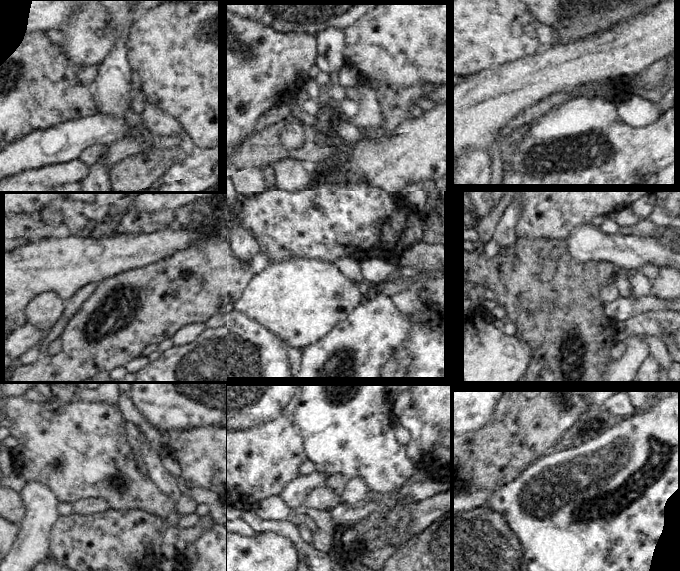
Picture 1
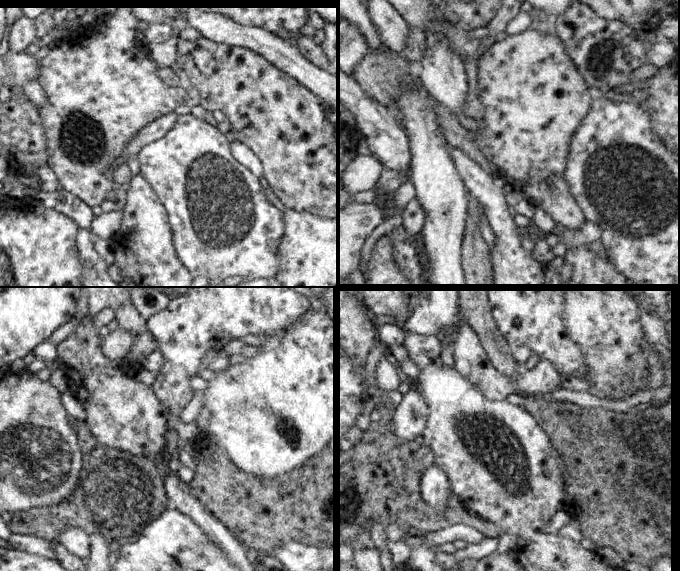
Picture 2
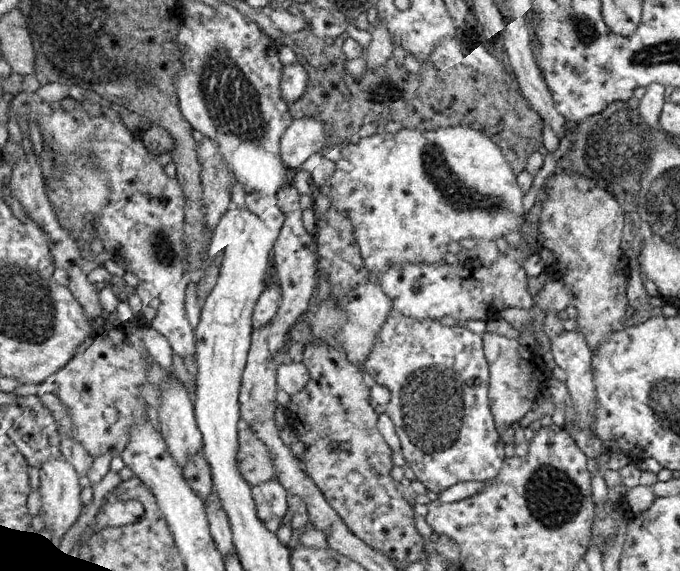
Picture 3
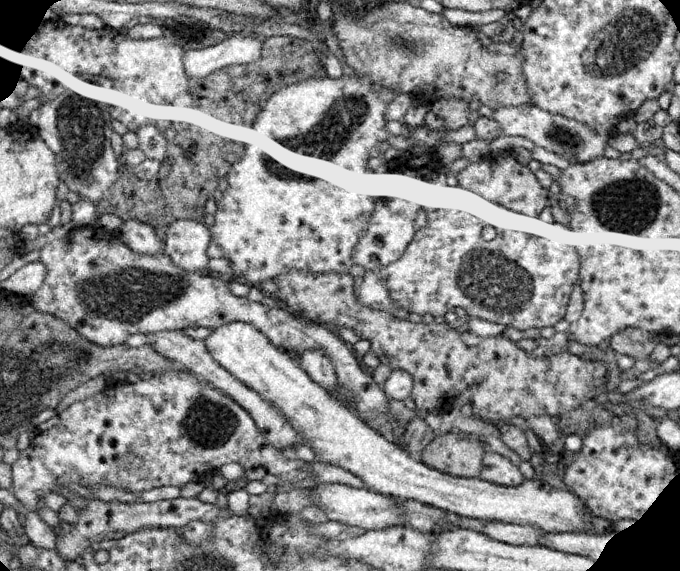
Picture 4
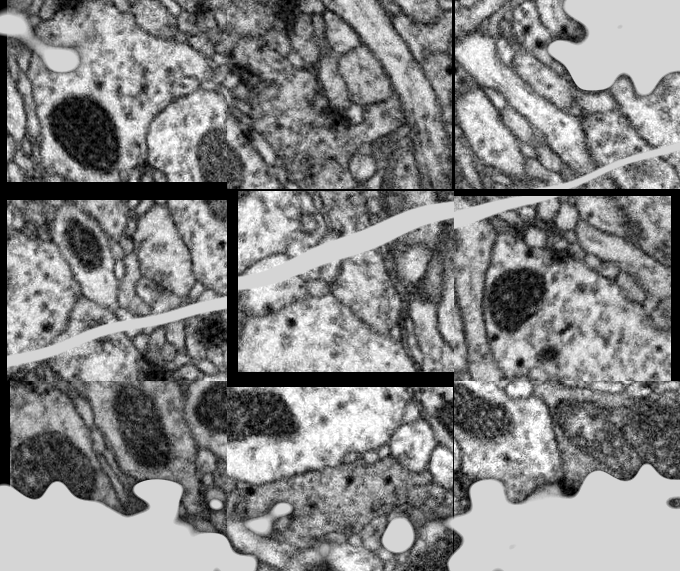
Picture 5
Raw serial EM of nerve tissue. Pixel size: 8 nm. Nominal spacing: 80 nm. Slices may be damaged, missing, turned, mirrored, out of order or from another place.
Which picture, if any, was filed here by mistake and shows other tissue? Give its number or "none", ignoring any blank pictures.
none

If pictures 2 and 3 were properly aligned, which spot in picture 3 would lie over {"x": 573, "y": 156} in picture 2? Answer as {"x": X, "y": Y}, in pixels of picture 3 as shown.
{"x": 65, "y": 346}

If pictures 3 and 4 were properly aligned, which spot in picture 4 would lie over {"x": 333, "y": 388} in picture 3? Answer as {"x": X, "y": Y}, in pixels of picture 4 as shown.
{"x": 428, "y": 353}

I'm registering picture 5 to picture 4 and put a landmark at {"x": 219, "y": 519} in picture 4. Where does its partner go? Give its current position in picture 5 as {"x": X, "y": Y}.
{"x": 574, "y": 210}

